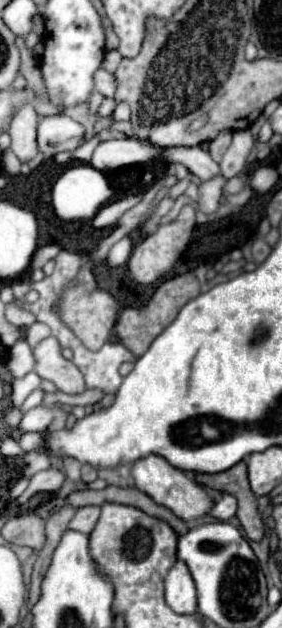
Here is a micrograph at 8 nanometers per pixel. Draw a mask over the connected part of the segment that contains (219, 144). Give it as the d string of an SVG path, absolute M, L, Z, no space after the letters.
M223 130L211 144L209 144L209 152L211 152L211 156L213 156L213 160L221 160L223 158L223 154L225 154L225 150L229 148L229 144L231 144L231 130Z

